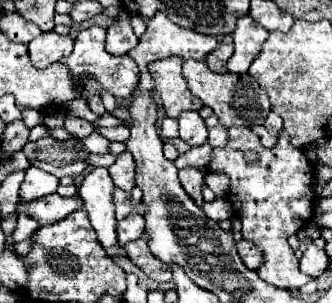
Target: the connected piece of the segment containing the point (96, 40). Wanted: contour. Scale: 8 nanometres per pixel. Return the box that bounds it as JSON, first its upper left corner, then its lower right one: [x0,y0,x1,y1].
[64,27,138,99]

